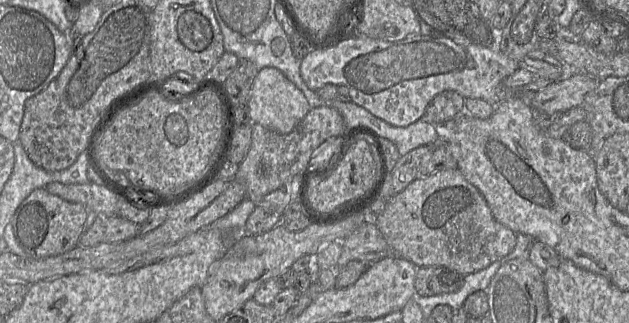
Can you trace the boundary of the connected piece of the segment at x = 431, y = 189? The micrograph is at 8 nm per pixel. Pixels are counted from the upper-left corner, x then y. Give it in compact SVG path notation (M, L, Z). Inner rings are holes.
M446 169L417 178L403 191L386 201L373 222L387 241L394 256L409 260L418 267L443 266L463 276L478 272L509 255L517 235L493 216L480 191L458 169Z

